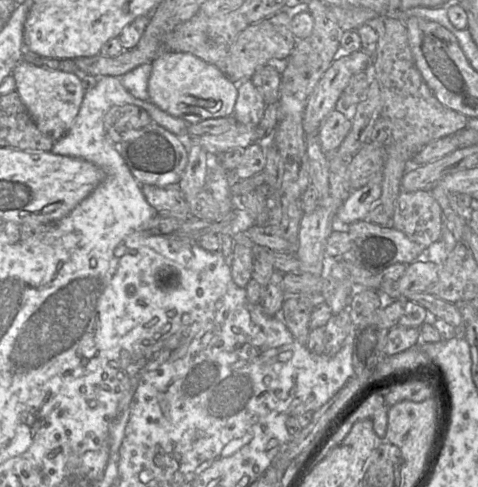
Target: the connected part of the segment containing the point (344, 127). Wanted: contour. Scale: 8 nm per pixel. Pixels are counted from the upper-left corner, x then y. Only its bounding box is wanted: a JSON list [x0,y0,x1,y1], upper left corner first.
[316,108,351,153]

